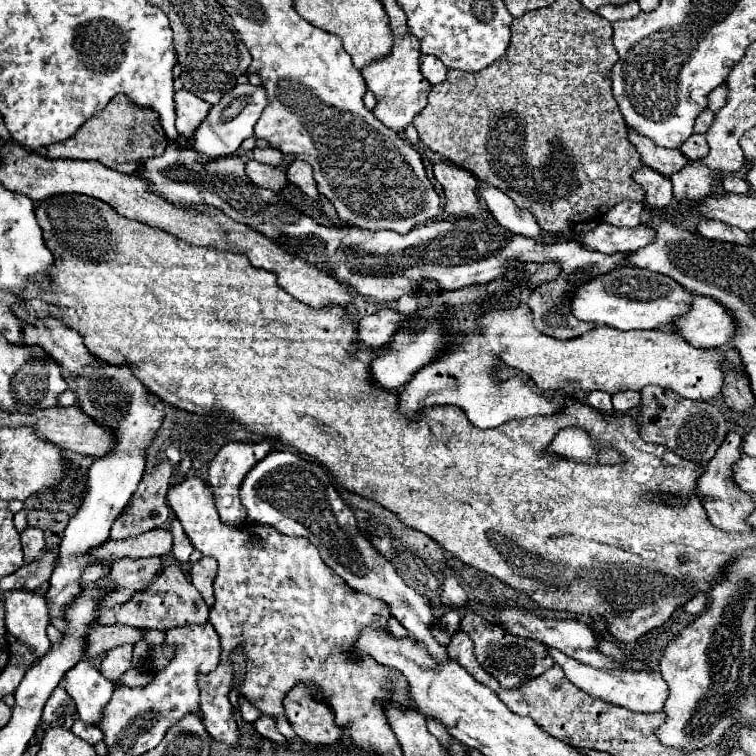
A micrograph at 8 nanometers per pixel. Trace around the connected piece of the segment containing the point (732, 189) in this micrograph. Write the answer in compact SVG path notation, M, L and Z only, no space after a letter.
M725 175L723 177L723 189L729 193L751 193L749 183L737 175Z

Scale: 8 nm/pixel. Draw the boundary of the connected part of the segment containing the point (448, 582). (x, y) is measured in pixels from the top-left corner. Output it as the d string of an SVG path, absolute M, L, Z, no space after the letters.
M445 575L441 601L447 607L461 607L461 605L467 603L467 593L463 591L463 587L459 585L459 581L457 581L455 575Z

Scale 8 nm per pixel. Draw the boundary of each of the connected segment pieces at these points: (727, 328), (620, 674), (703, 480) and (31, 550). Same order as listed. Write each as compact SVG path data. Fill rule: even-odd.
M695 295L689 315L683 315L677 323L673 323L673 333L681 335L697 349L715 349L729 343L733 327L735 319L721 303Z
M551 649L549 655L555 659L555 663L559 663L567 675L567 679L571 683L575 683L579 689L587 691L589 695L593 697L599 697L607 703L613 703L613 705L619 705L619 707L627 707L631 711L637 711L637 713L653 713L653 711L661 711L663 709L663 703L669 695L667 691L667 683L661 679L661 673L659 671L653 671L653 669L641 669L641 671L633 671L633 669L613 669L613 671L599 671L595 667L587 667L585 663L573 659L573 657L567 657L565 653L557 651L557 649Z
M727 433L725 441L717 449L715 457L707 463L703 475L697 481L697 491L703 497L707 497L707 499L703 499L703 507L707 511L709 523L713 523L713 527L727 531L727 533L749 533L753 529L745 523L745 519L755 509L755 503L747 493L741 493L733 485L733 479L731 479L731 465L739 459L739 455L741 455L741 437L737 433Z
M27 527L21 533L21 543L23 543L25 557L31 561L37 561L45 551L45 539L43 539L43 531L39 527Z

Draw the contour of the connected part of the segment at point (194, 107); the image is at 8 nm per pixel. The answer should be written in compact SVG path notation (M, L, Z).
M187 89L175 91L175 111L177 111L177 131L183 139L191 139L201 119L207 117L211 105L193 95Z

